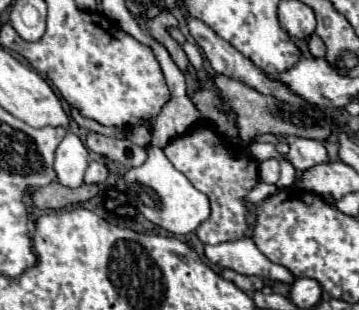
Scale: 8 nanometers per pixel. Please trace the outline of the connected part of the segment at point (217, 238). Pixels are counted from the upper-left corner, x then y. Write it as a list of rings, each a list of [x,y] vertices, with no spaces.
[[[197,122],[185,134],[175,136],[163,148],[163,152],[171,160],[171,164],[179,172],[183,172],[191,180],[191,184],[197,190],[201,190],[211,202],[209,218],[201,222],[199,228],[195,230],[199,240],[203,244],[219,244],[219,242],[243,238],[249,232],[247,194],[259,182],[259,176],[257,176],[259,162],[253,160],[245,148],[229,142],[223,134],[219,134],[207,122]]]

